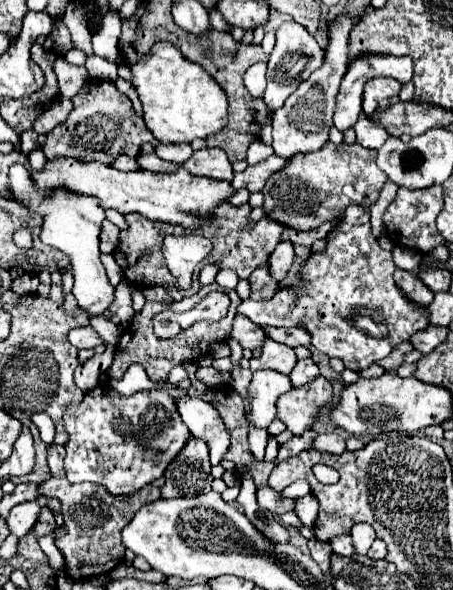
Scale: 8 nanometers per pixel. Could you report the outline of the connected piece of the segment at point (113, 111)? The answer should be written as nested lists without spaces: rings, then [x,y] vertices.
[[[86,81],[86,85],[72,97],[74,109],[64,123],[56,125],[48,135],[42,151],[48,159],[74,157],[82,161],[102,161],[110,163],[118,155],[136,157],[140,153],[140,143],[154,139],[152,133],[144,129],[144,119],[136,115],[132,101],[120,93],[112,81]]]

